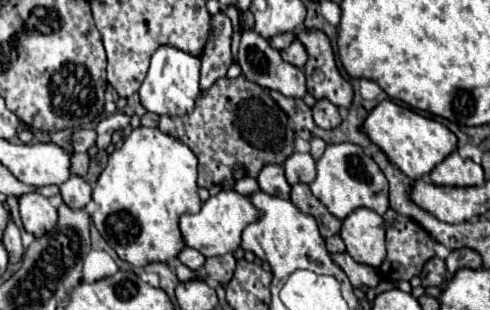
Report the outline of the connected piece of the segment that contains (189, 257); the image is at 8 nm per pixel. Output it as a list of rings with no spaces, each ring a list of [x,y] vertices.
[[[185,246],[185,248],[179,252],[177,260],[183,262],[183,264],[185,264],[187,268],[191,268],[191,270],[201,270],[203,264],[205,264],[205,256],[203,256],[201,252],[189,248],[189,246]]]

